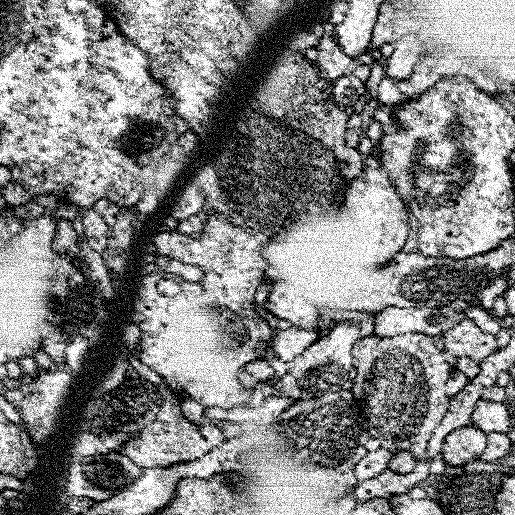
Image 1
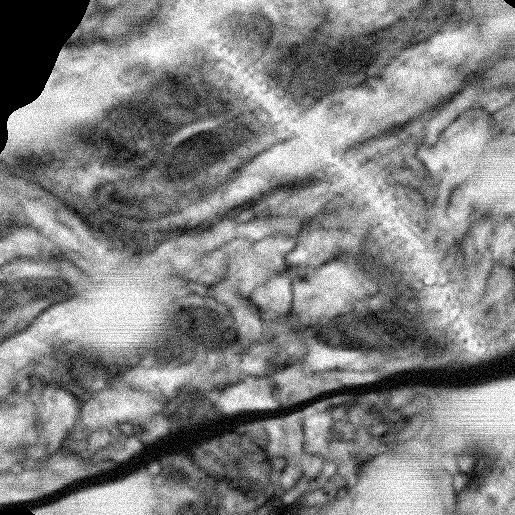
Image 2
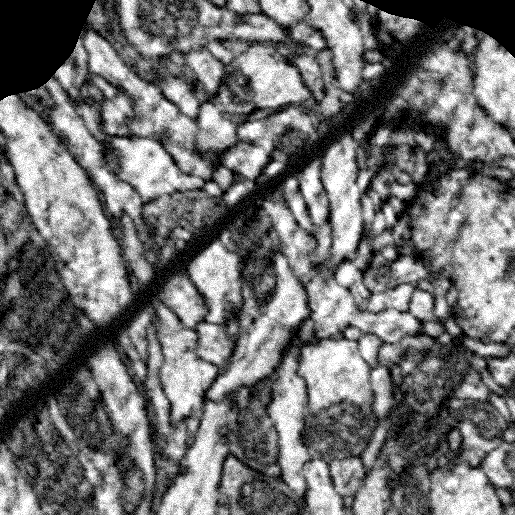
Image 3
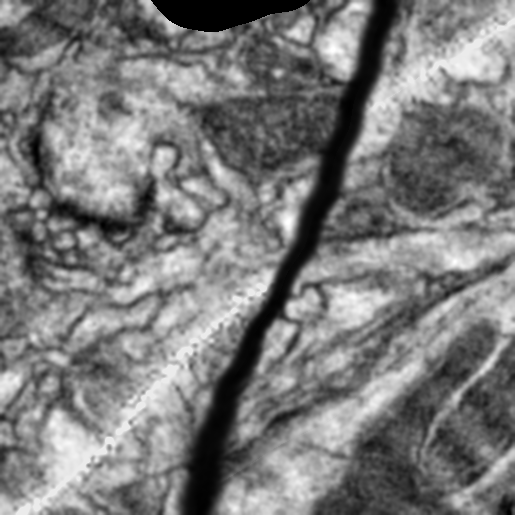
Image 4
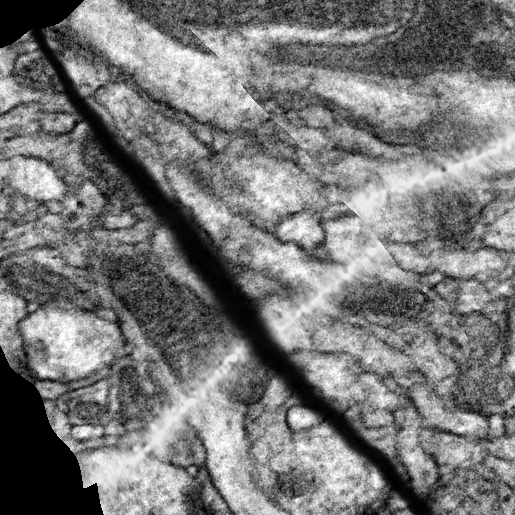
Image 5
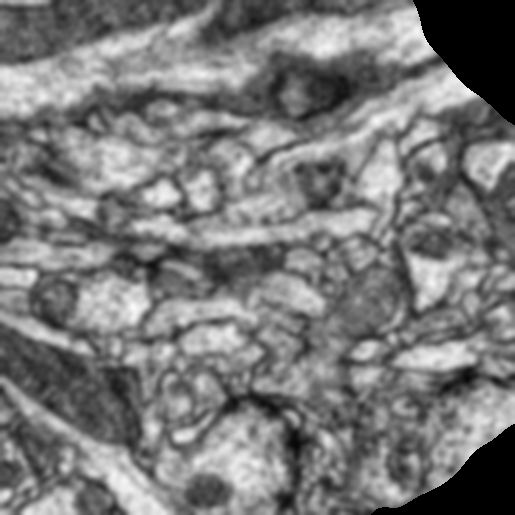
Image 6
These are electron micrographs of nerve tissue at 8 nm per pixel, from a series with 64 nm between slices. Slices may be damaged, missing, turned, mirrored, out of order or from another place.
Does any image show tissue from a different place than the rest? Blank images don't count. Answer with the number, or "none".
1

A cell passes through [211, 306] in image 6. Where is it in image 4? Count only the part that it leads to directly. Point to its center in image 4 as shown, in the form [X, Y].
[177, 307]

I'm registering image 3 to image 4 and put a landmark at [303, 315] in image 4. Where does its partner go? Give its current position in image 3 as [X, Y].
[196, 338]

